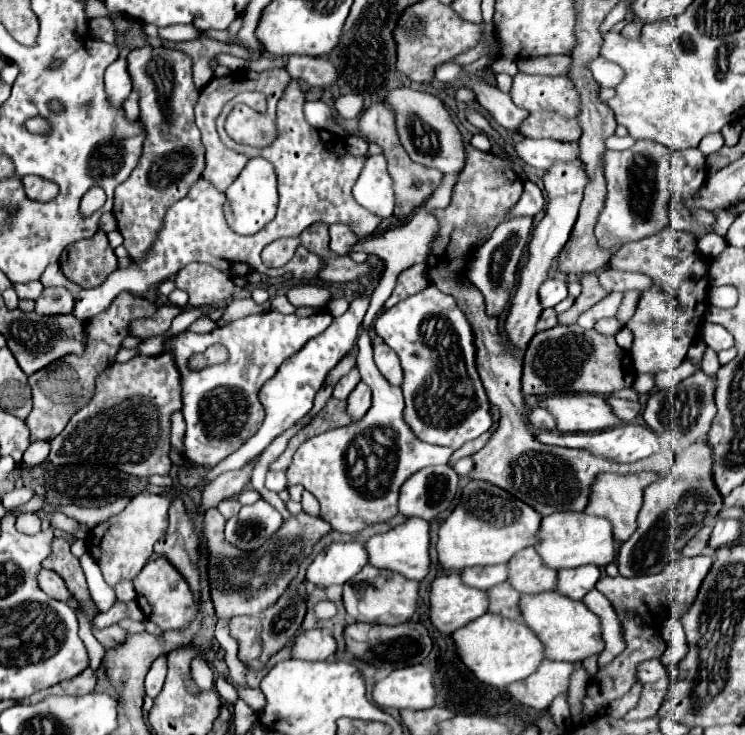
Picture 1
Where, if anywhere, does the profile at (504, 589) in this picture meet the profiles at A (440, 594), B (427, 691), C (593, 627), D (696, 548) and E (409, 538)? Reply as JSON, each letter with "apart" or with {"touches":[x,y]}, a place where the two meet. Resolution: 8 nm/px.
{"A":{"touches":[486,600]},"B":"apart","C":{"touches":[518,607]},"D":"apart","E":"apart"}

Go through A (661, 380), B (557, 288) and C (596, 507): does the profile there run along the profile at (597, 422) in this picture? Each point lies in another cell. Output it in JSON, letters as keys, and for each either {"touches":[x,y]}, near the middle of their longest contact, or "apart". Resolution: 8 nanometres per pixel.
{"A":"apart","B":"apart","C":"apart"}

